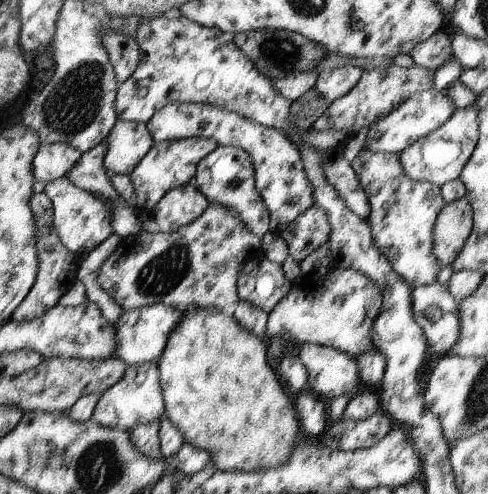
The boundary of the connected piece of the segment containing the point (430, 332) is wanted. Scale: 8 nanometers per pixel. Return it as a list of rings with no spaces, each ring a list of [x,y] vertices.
[[[438,281],[412,288],[413,315],[428,342],[428,355],[442,357],[459,333],[459,301]]]

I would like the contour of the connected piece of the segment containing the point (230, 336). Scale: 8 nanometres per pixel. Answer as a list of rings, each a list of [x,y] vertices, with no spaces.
[[[190,308],[184,312],[184,314],[183,320],[178,324],[177,328],[173,330],[160,360],[157,360],[160,363],[161,386],[162,390],[164,390],[165,417],[168,418],[175,427],[178,427],[178,430],[181,430],[186,443],[200,450],[208,451],[211,456],[210,464],[218,470],[233,473],[251,473],[252,471],[276,469],[277,466],[284,465],[295,452],[296,440],[298,440],[298,432],[300,432],[300,424],[298,424],[298,418],[296,418],[296,412],[294,412],[295,402],[292,402],[292,397],[290,394],[287,394],[281,380],[276,378],[274,370],[270,368],[271,364],[268,364],[266,346],[260,342],[260,337],[255,337],[246,329],[243,329],[242,325],[235,320],[233,314],[225,315],[213,309],[202,308]]]

